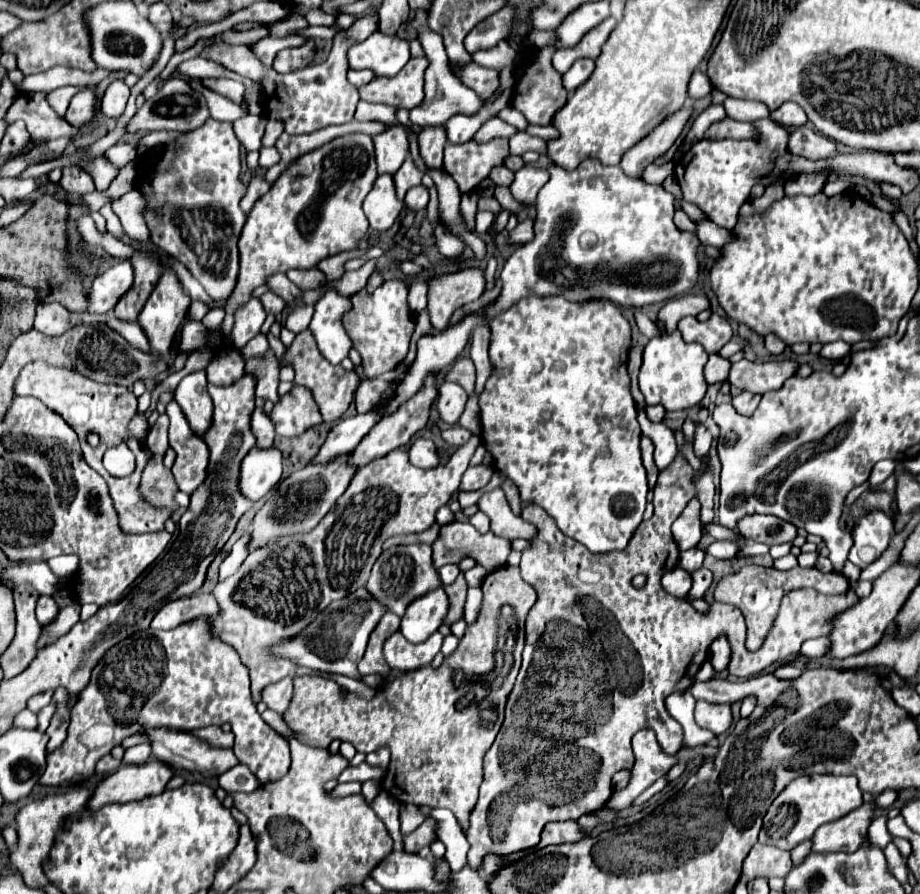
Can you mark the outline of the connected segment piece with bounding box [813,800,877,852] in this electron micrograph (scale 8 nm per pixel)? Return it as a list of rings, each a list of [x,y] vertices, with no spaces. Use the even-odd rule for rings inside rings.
[[[875,800],[865,802],[851,814],[829,822],[813,836],[813,852],[855,852],[867,840],[867,830],[875,818]]]

